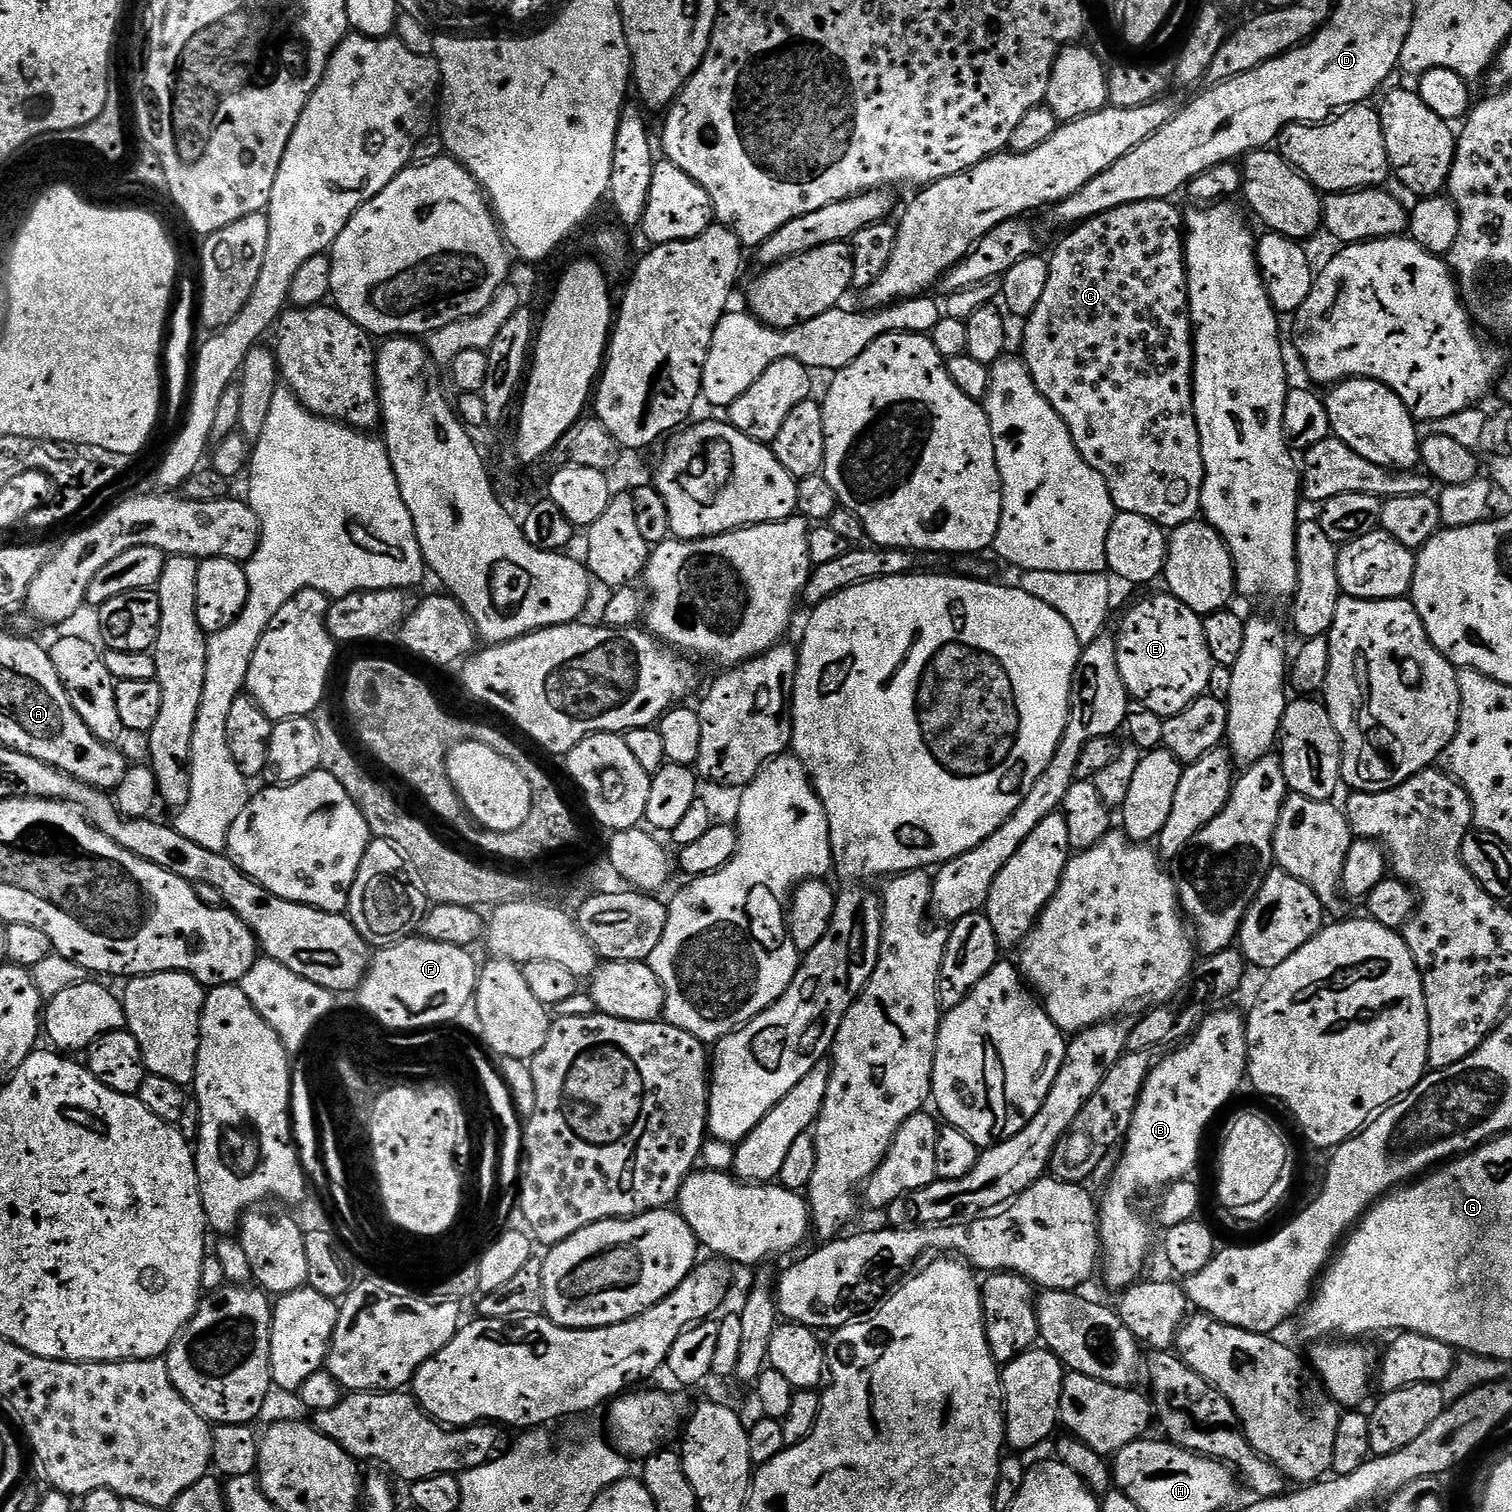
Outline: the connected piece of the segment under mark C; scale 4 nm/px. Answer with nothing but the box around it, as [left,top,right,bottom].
[1022,199,1204,530]

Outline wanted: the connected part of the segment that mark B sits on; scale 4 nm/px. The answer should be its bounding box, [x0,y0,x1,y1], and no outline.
[1098,1012,1248,1290]

